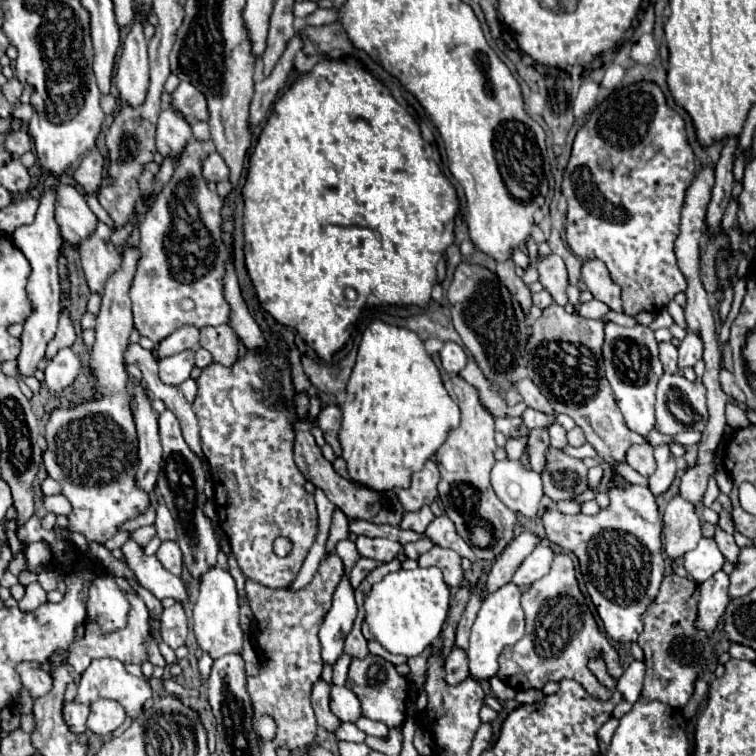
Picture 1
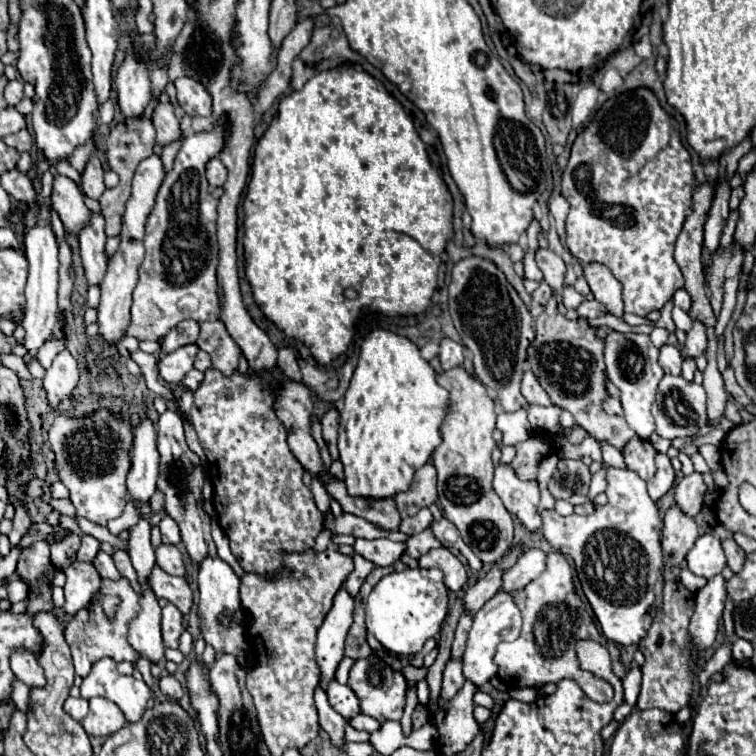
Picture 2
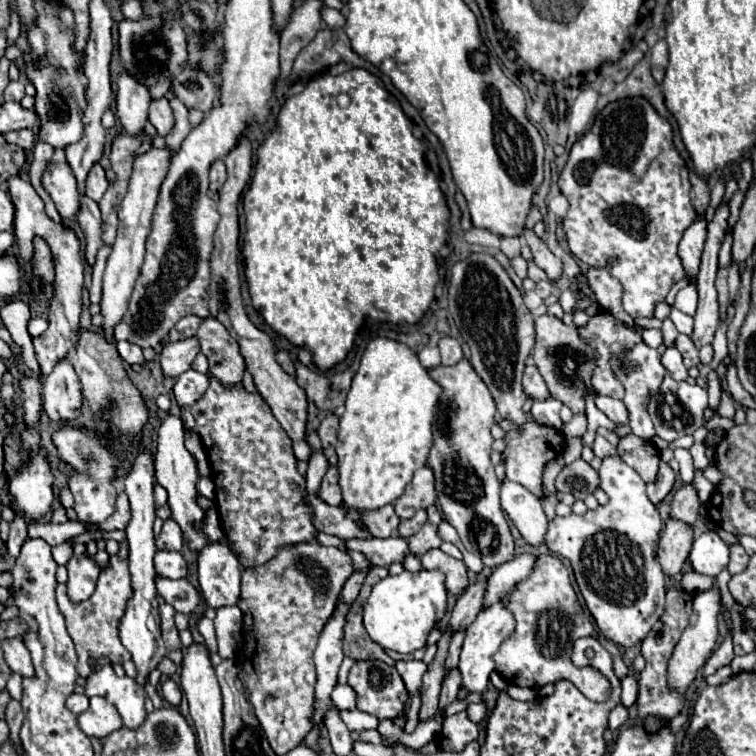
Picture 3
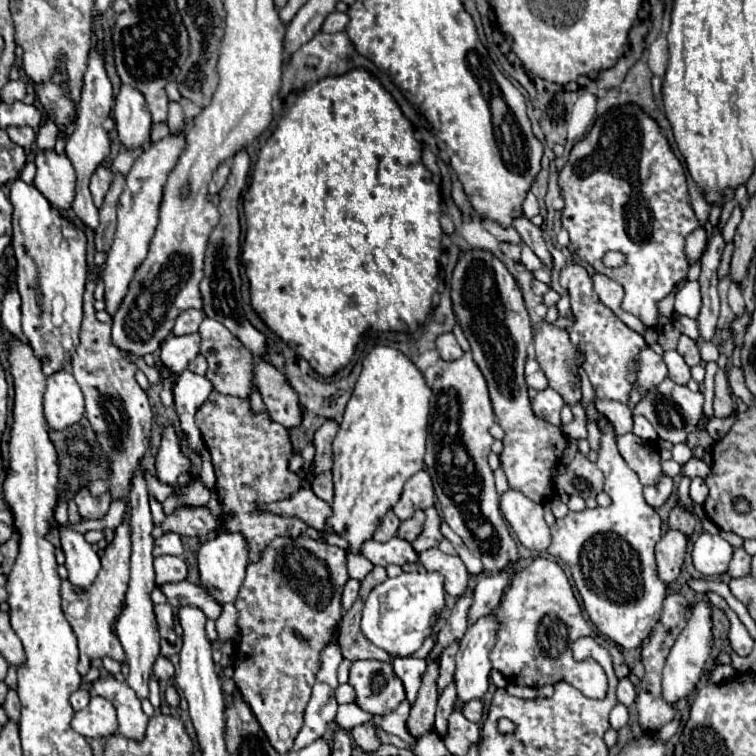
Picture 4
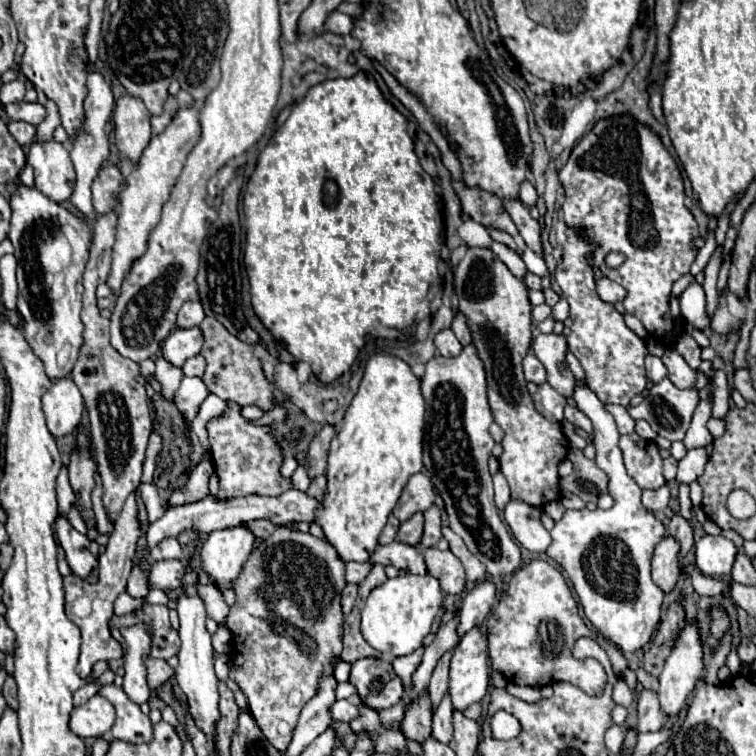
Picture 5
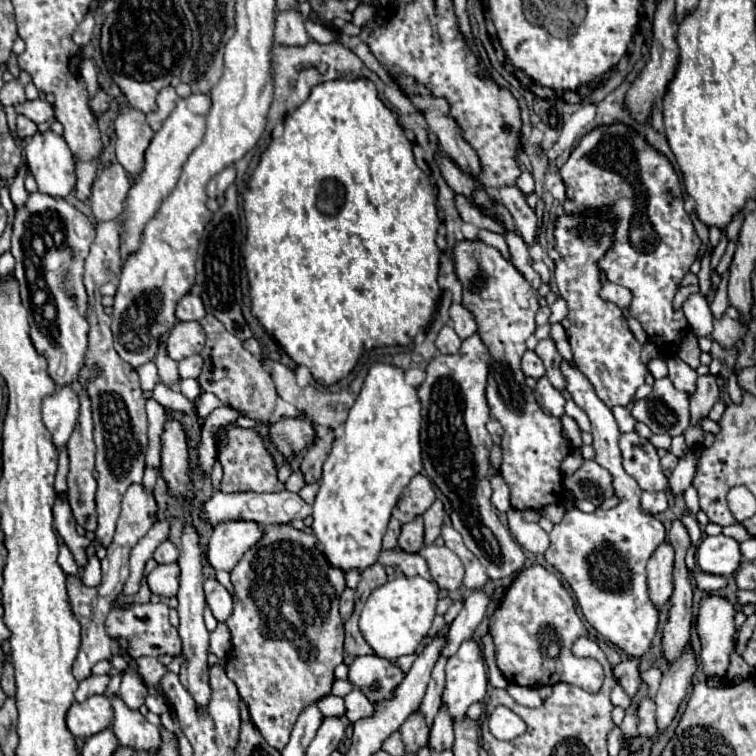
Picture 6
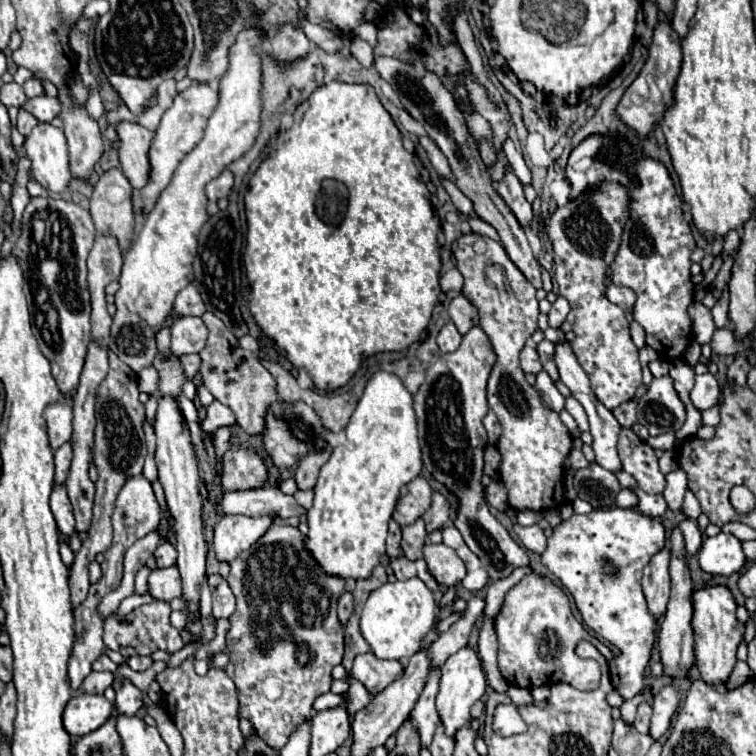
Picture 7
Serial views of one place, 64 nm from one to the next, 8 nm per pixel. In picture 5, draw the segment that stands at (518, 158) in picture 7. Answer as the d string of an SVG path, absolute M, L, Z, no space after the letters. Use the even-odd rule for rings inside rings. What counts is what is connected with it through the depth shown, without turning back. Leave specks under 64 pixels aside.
M530 182L522 184L522 192L520 192L520 200L522 200L522 204L524 204L526 208L532 208L532 206L536 206L538 194L536 194L536 190L534 190L534 186L532 186Z

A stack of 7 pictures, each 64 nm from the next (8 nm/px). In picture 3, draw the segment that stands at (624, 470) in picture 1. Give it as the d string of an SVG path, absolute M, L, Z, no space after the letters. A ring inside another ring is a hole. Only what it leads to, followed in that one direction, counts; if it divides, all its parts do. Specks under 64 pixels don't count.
M596 436L596 440L594 440L594 454L598 456L598 458L606 458L606 456L618 456L618 452L616 452L616 446L614 444L610 444L604 436Z

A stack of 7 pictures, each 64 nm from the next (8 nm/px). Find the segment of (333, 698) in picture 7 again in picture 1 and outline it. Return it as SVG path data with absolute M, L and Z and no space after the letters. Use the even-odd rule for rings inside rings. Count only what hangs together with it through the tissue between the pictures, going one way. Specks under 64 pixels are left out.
M362 716L362 718L356 722L356 726L358 726L362 732L366 732L368 736L388 738L388 726L386 726L386 724L382 724L382 722L374 722L374 720L370 720L370 718Z

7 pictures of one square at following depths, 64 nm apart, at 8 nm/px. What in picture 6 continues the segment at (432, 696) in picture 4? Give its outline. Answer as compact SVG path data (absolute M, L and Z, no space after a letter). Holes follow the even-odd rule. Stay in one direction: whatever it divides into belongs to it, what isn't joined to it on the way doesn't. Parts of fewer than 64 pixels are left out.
M416 710L400 726L400 734L402 734L402 740L404 740L406 748L408 748L408 752L416 752L418 748L422 748L422 746L428 744L430 728L428 728L424 716Z

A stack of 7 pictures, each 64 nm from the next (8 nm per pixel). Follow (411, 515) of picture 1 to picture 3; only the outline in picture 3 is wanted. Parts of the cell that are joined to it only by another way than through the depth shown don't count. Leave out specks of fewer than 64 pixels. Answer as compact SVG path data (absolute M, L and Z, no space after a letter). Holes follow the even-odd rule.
M418 510L416 516L410 518L410 520L400 520L400 526L398 526L400 536L402 536L402 538L410 538L410 536L414 536L414 534L426 524L426 520L428 520L426 510Z

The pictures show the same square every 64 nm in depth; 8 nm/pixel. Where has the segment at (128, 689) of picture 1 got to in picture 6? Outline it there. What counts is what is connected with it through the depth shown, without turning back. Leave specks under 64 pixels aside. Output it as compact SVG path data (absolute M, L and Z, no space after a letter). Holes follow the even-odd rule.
M118 694L108 696L114 706L116 720L112 722L112 732L122 746L132 746L136 750L154 750L160 744L158 726L152 726L138 710L128 708Z

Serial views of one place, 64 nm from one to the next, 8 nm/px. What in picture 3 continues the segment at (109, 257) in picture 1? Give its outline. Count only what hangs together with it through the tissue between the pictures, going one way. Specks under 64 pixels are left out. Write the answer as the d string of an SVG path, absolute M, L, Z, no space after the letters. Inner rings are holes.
M82 194L80 204L82 204L82 210L78 214L78 224L80 224L80 230L82 230L84 258L86 258L86 262L90 266L94 266L96 252L104 246L102 244L102 218L100 218L100 208L86 194Z

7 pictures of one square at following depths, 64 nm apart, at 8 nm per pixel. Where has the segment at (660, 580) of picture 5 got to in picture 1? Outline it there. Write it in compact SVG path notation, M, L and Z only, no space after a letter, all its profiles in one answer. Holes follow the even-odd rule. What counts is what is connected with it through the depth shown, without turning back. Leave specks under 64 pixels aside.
M676 494L664 510L664 542L666 554L672 560L682 558L690 548L696 548L702 538L700 518L694 504Z

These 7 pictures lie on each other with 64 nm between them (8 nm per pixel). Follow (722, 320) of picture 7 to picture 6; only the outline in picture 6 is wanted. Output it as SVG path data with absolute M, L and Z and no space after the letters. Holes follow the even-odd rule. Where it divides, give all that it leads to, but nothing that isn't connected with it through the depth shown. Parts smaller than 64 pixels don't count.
M724 272L724 274L722 274L720 284L718 284L718 292L716 292L716 298L714 298L714 304L710 306L710 308L712 308L712 314L714 314L716 318L720 318L720 316L726 312L726 308L728 308L726 284L728 284L728 272Z

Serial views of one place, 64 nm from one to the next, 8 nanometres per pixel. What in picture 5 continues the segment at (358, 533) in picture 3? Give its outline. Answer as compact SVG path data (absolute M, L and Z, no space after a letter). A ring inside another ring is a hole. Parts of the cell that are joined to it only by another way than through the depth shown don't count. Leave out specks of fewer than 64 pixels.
M288 490L284 492L282 496L278 498L270 498L270 496L246 496L246 498L238 498L238 500L220 500L220 498L204 498L196 504L188 504L188 506L178 506L178 508L168 508L166 514L150 524L150 530L146 534L148 538L148 548L154 548L162 538L168 538L168 536L178 536L180 532L184 530L194 530L194 532L204 532L204 534L210 534L214 530L224 530L224 528L230 528L230 526L238 526L238 524L244 524L244 522L250 522L250 520L270 520L274 524L290 524L290 522L316 522L316 510L320 508L322 504L308 496L306 492L300 492L300 490Z

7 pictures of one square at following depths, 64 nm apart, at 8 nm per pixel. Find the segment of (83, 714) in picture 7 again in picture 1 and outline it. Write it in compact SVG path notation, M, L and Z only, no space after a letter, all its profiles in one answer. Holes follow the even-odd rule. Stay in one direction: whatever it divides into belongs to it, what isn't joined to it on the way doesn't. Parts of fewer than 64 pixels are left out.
M98 700L90 706L88 728L94 734L112 734L126 720L126 710L116 700Z

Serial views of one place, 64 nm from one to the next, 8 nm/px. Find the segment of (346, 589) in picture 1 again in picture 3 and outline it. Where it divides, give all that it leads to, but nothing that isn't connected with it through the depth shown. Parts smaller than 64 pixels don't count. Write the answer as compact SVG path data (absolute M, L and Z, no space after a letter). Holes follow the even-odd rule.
M344 600L338 602L332 618L326 622L324 630L320 632L318 646L314 650L314 664L318 670L318 682L316 682L316 704L314 704L314 722L316 728L306 736L304 744L314 744L318 740L318 724L322 722L322 704L330 704L330 688L336 684L336 674L342 664L342 636L344 636L344 626L346 626L346 616L348 616L350 604Z

